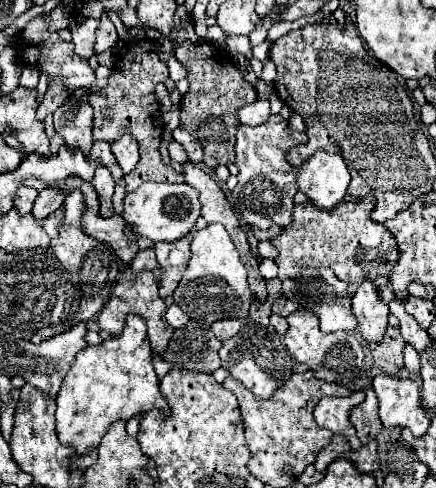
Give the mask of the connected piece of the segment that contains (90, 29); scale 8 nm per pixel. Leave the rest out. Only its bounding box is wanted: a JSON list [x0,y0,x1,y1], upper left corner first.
[72,18,98,58]

